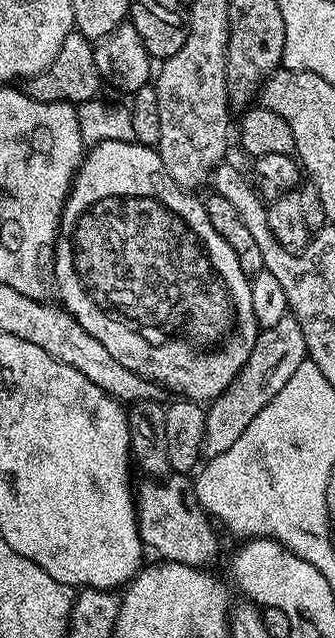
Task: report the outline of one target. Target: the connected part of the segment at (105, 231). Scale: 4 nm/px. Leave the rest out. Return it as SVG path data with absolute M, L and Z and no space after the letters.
M104 140L93 143L85 151L81 166L74 175L70 186L70 194L62 209L62 218L58 221L58 239L54 241L54 257L52 259L52 282L58 285L58 294L62 297L61 305L83 326L85 332L100 340L107 348L109 355L118 360L124 367L140 377L149 378L159 386L170 390L174 396L199 404L209 404L218 398L232 384L235 376L244 368L248 356L252 356L252 348L256 344L260 327L256 320L256 312L252 312L251 275L240 268L240 260L236 260L236 252L212 228L212 220L208 220L205 201L197 193L185 190L168 172L162 163L162 157L152 146L143 146L140 142L121 142L120 140Z

